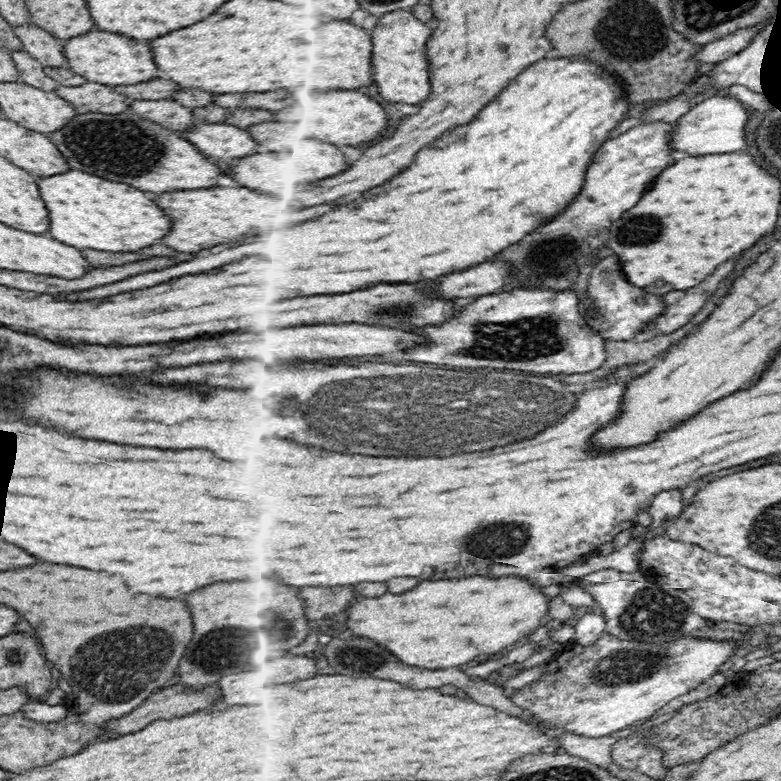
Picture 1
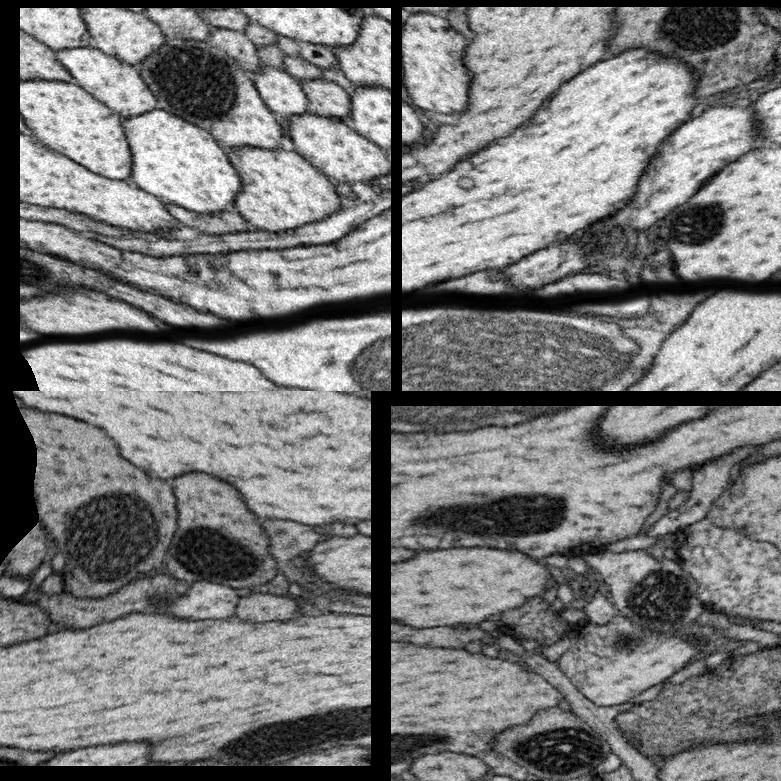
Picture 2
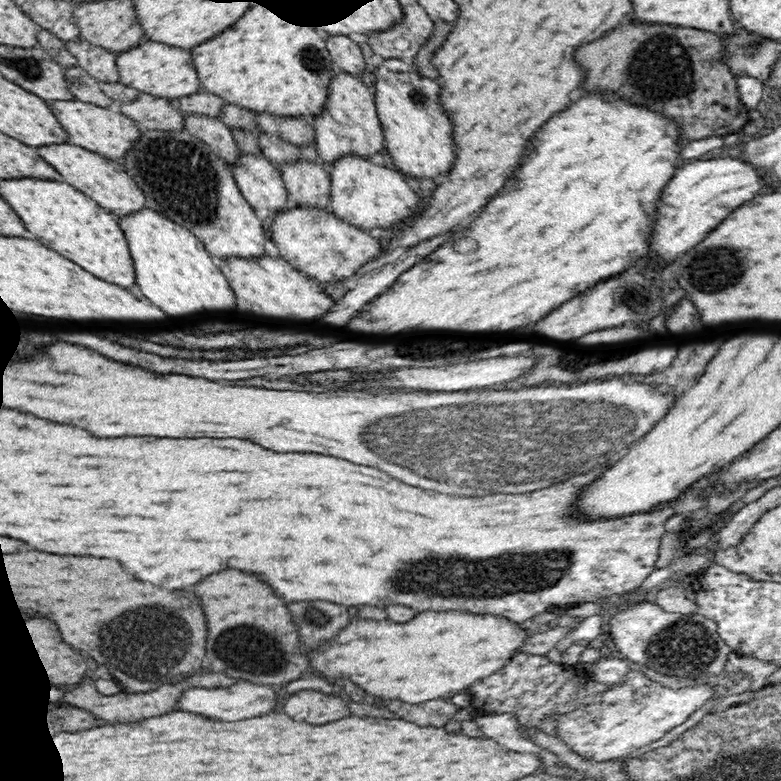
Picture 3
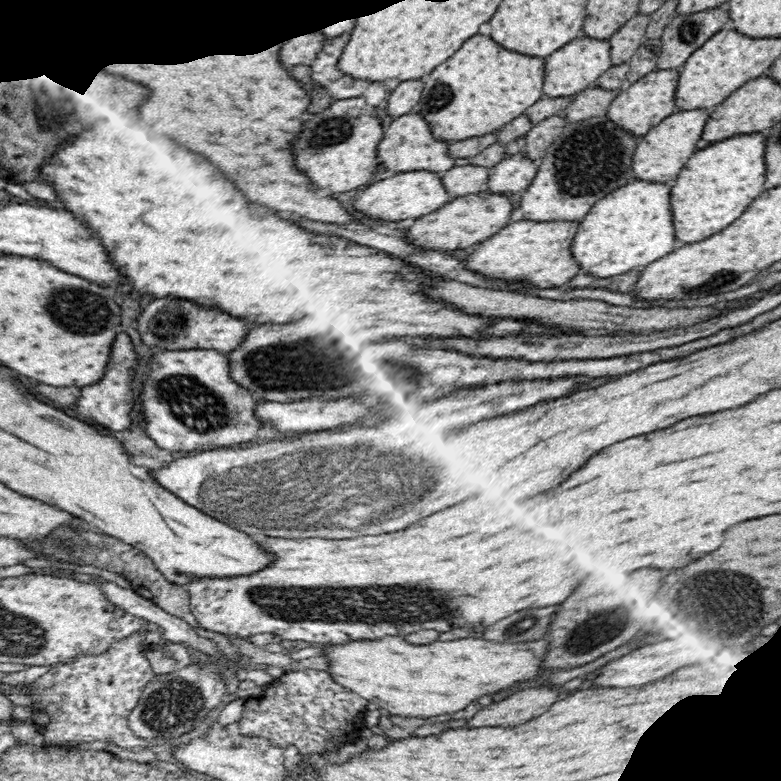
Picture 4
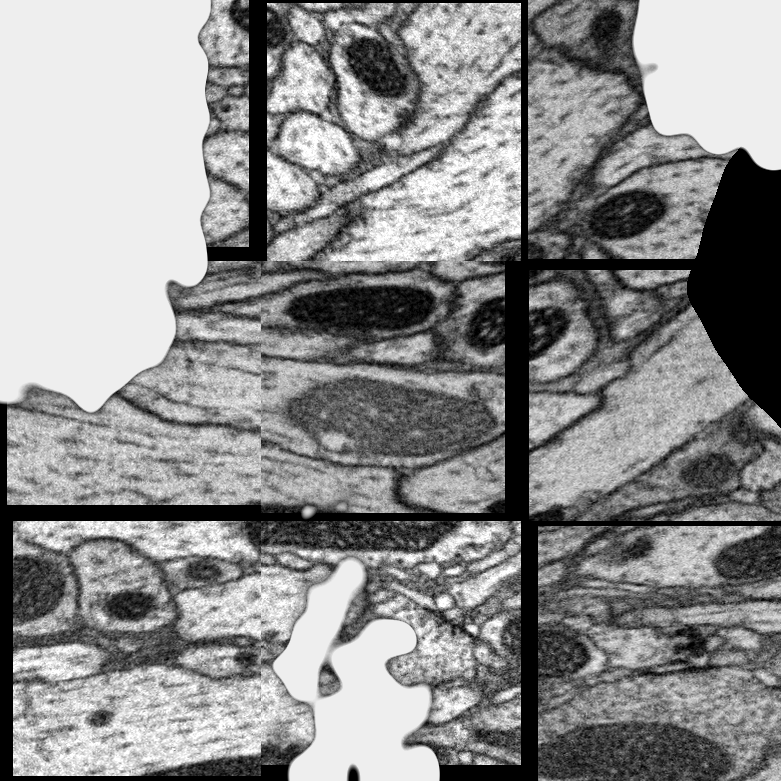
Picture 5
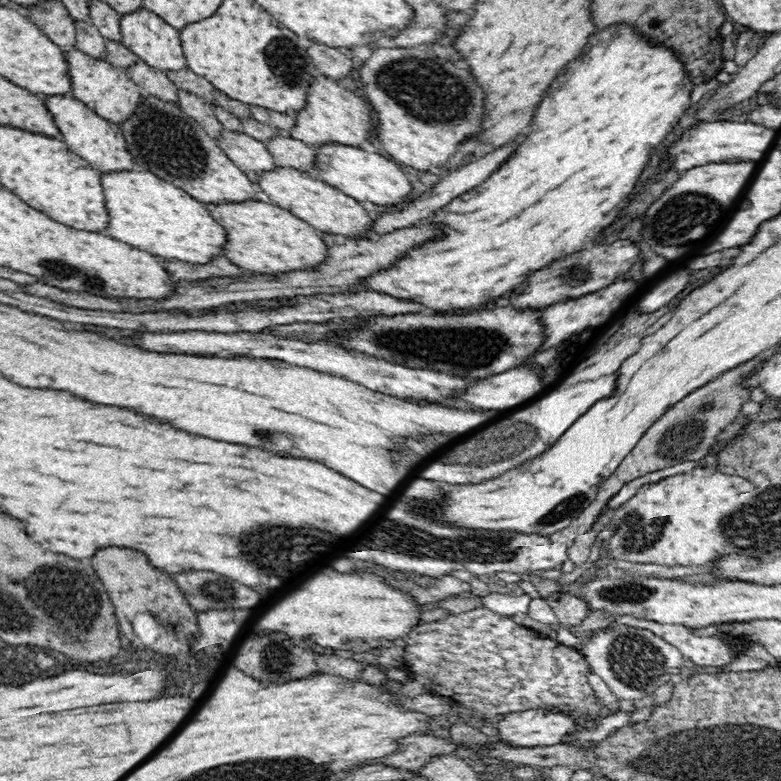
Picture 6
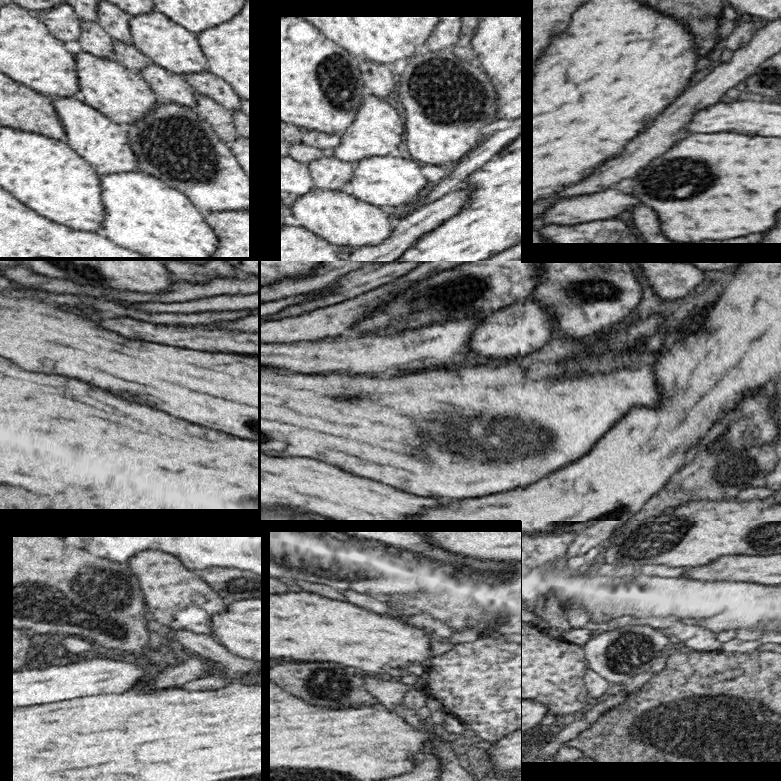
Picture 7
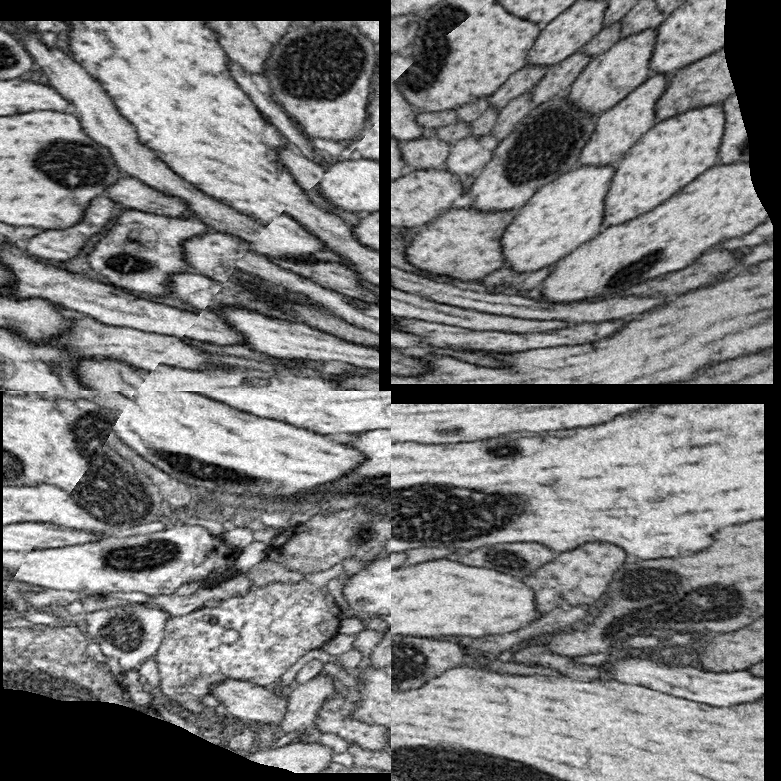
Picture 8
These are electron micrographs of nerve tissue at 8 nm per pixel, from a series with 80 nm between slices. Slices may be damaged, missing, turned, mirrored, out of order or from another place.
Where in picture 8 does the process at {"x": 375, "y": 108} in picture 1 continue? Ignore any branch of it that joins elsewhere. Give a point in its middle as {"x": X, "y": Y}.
{"x": 356, "y": 185}

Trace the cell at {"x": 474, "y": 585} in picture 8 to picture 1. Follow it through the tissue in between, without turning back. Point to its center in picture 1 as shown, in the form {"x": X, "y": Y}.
{"x": 437, "y": 624}

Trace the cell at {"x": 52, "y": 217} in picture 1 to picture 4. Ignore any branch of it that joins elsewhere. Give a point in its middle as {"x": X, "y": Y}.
{"x": 633, "y": 226}

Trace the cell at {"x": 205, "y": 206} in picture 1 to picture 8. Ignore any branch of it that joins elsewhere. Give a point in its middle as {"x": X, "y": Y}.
{"x": 464, "y": 244}

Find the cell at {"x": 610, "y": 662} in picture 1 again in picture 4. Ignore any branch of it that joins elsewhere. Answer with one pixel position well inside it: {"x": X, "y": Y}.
{"x": 220, "y": 752}

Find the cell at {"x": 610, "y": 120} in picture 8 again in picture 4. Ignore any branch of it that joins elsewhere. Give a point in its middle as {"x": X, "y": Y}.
{"x": 664, "y": 150}

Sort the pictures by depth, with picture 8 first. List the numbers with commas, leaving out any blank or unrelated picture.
8, 7, 6, 5, 4, 3, 2, 1

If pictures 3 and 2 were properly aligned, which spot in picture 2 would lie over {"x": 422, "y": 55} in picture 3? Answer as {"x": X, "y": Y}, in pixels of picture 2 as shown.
{"x": 466, "y": 13}

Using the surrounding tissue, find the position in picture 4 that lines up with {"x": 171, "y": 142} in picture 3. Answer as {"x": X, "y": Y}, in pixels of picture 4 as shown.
{"x": 590, "y": 125}

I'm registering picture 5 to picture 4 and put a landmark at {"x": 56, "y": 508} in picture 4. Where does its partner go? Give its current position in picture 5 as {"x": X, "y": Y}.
{"x": 709, "y": 425}

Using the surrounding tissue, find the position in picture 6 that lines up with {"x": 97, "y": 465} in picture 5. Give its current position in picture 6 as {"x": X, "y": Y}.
{"x": 120, "y": 477}

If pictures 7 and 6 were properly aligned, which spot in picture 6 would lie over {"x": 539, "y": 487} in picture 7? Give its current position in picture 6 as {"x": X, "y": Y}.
{"x": 506, "y": 477}

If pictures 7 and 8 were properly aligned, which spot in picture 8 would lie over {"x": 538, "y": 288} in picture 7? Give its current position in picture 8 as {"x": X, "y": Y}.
{"x": 206, "y": 268}

